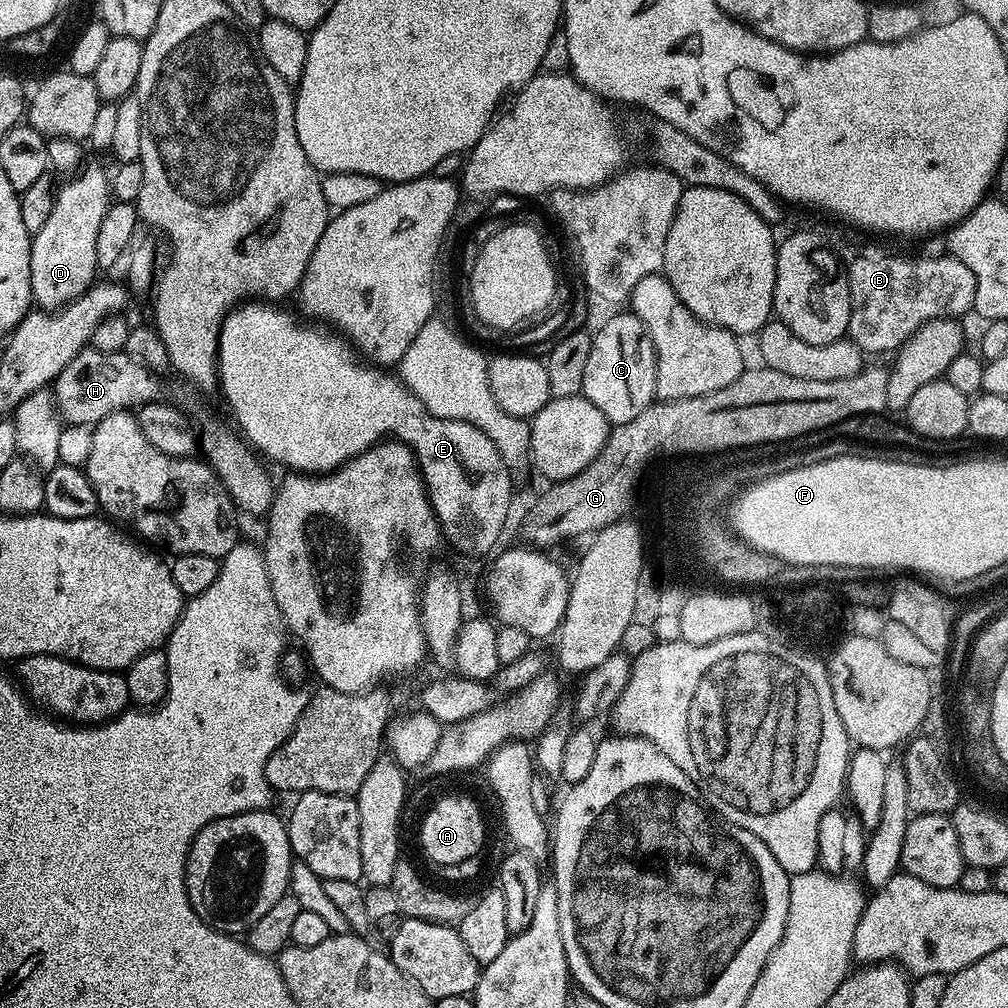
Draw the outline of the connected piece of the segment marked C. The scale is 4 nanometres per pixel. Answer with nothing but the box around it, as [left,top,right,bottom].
[582,310,656,426]

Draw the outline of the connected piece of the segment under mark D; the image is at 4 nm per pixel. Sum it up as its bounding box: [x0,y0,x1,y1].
[30,167,113,310]

